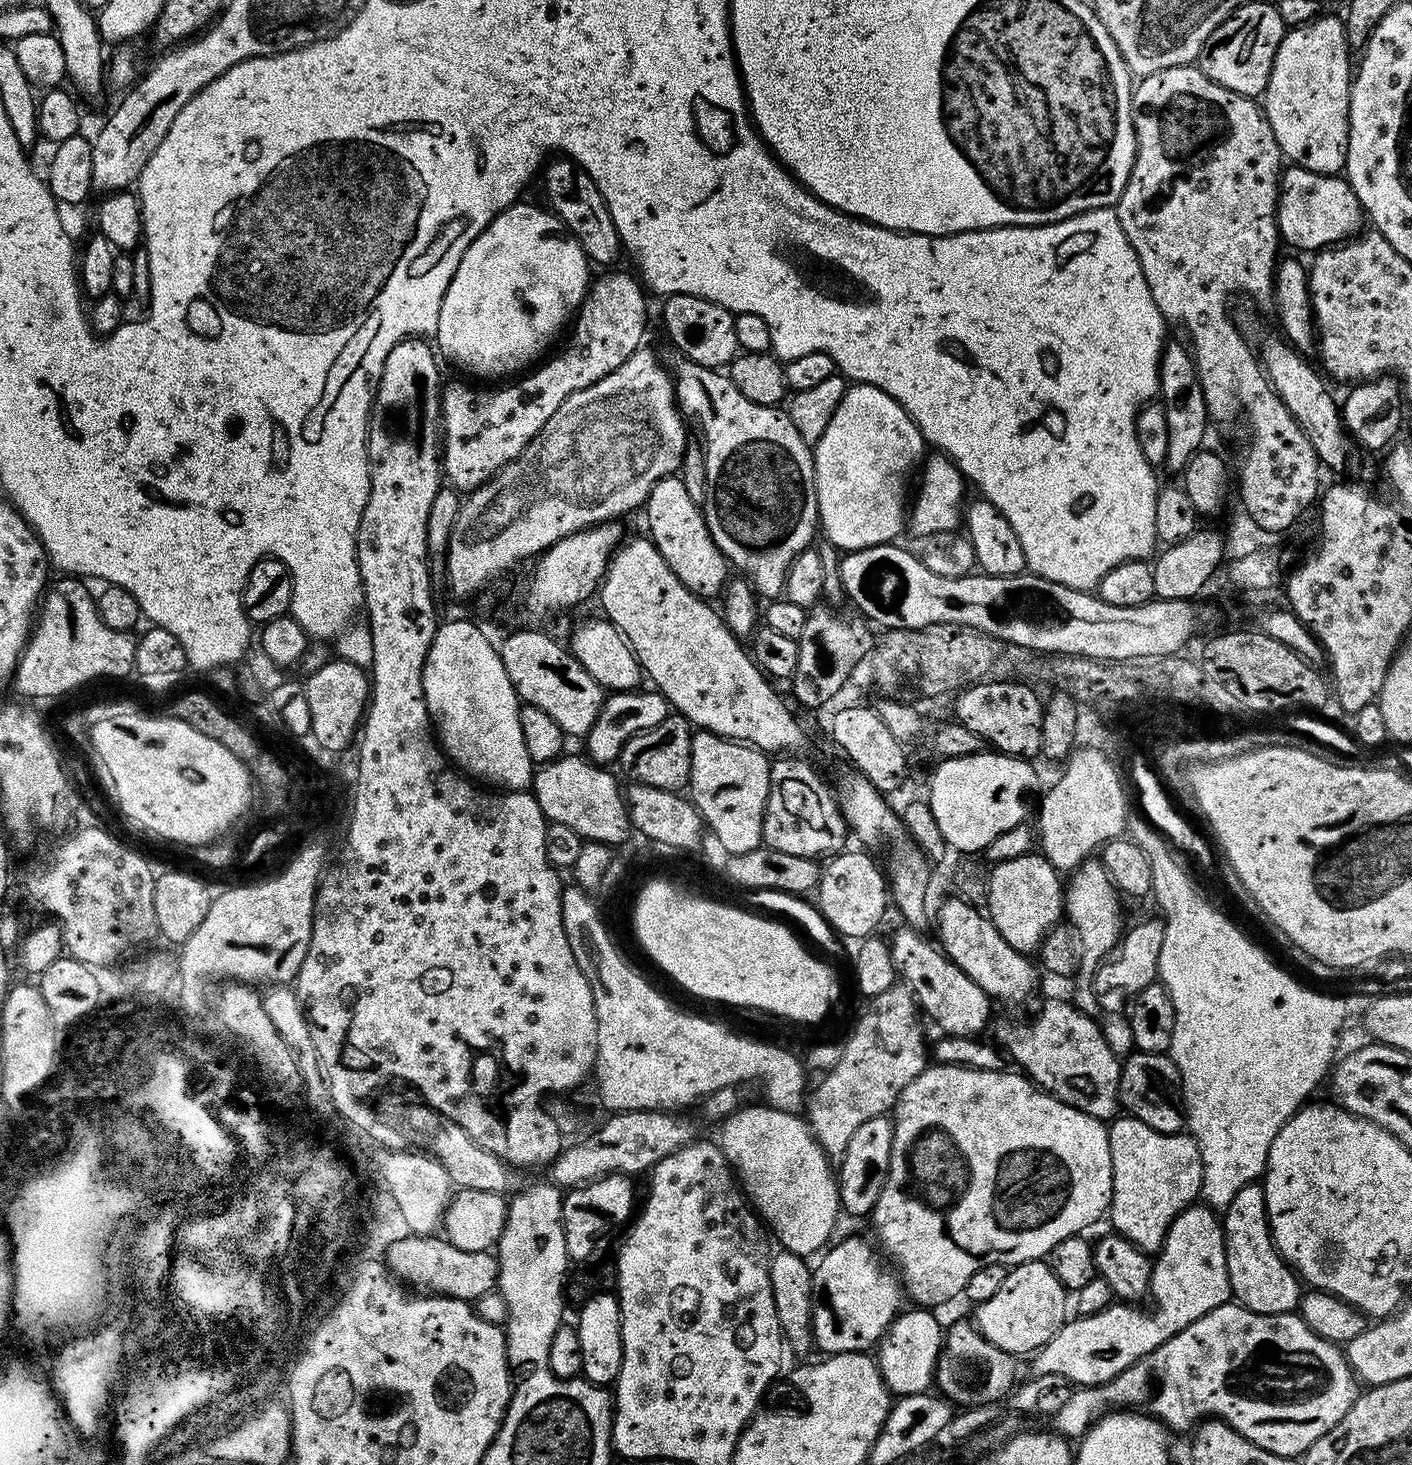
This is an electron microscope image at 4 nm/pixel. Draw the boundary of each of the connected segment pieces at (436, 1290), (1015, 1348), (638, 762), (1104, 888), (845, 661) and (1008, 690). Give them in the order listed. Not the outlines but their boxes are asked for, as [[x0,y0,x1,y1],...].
[[382,1234,497,1302],[974,1259,1070,1356],[618,714,693,793],[1062,858,1121,977],[790,606,874,710],[955,678,1042,758]]

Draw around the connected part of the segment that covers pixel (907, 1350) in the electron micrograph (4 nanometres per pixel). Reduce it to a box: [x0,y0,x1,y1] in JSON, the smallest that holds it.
[874,1306,942,1398]

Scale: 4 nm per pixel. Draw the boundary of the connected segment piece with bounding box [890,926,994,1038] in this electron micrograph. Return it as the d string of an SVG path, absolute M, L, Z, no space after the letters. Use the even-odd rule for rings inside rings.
M900 926L890 937L893 966L899 979L916 997L921 1013L929 1021L932 1019L943 1035L979 1037L992 1016L992 997L978 986L978 982L974 982L974 978L970 978L970 974L963 972L949 956L944 955L931 939L928 941L922 936L917 929Z

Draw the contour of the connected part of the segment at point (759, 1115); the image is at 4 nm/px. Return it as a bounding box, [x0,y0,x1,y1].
[718,1102,842,1258]

